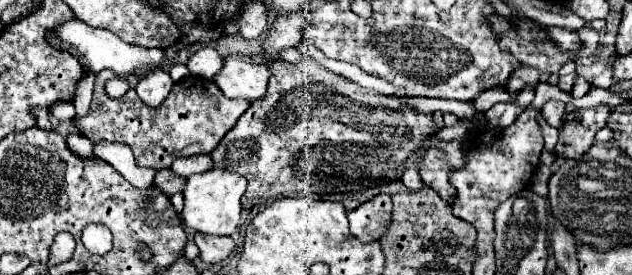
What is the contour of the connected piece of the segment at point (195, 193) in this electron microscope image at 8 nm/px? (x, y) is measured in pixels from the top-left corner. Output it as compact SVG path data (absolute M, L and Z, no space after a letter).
M210 169L198 175L190 175L184 187L182 219L188 227L208 235L232 235L242 221L242 195L246 191L246 179L238 173Z

